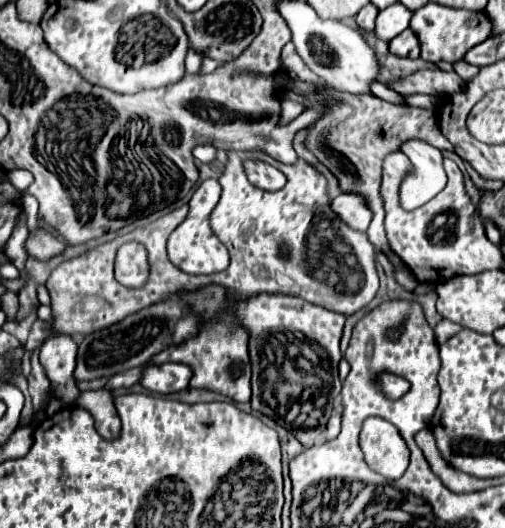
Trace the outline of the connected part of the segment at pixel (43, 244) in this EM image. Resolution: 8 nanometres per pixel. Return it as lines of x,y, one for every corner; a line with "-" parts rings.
39,229
35,235
31,235
27,239
27,251
29,251
29,255
33,255
39,261
45,261
45,259
49,259
55,253
61,253
65,247
67,245
63,241
55,239
51,233
47,233
43,229

